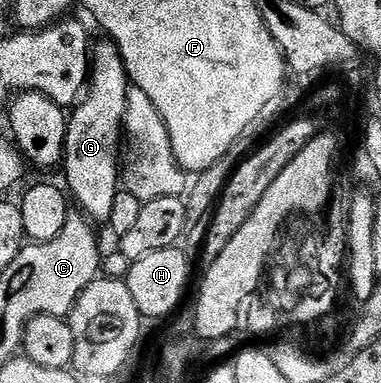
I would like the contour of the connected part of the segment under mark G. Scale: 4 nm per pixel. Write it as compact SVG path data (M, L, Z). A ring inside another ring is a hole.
M107 37L101 38L101 40L101 43L97 42L90 52L90 78L86 84L86 90L70 111L62 172L64 171L65 177L68 178L66 187L75 206L77 203L80 206L77 208L89 219L104 225L107 224L110 209L114 206L114 197L122 189L122 183L120 183L120 139L122 143L126 135L124 118L128 108L130 80L126 73L126 65L122 61L120 51L116 48L115 43Z

